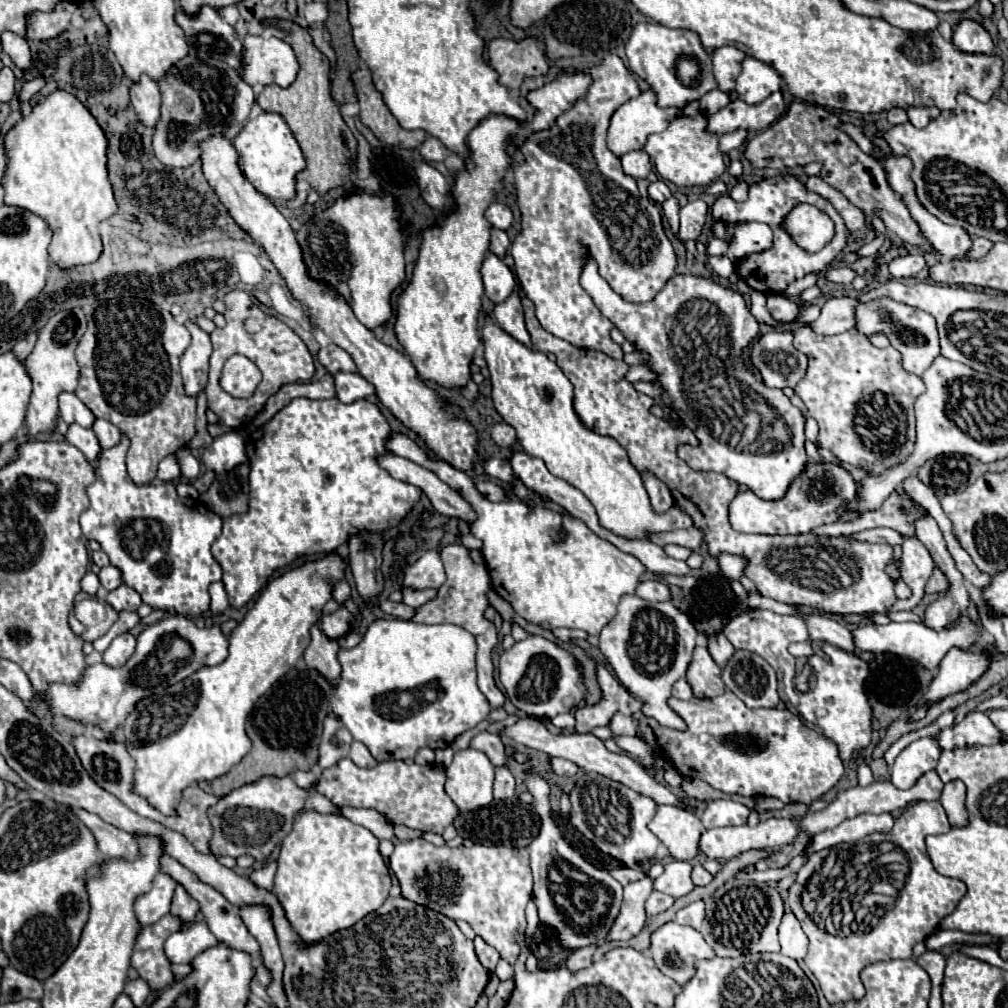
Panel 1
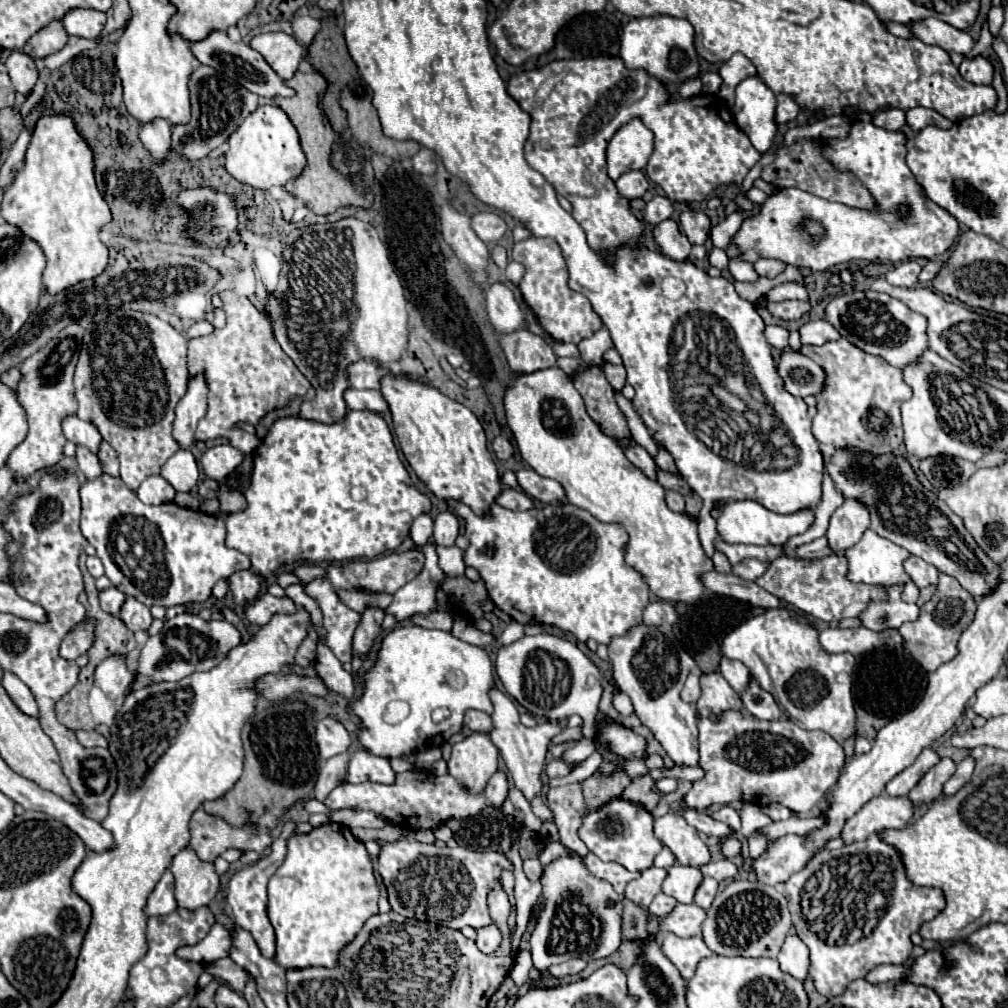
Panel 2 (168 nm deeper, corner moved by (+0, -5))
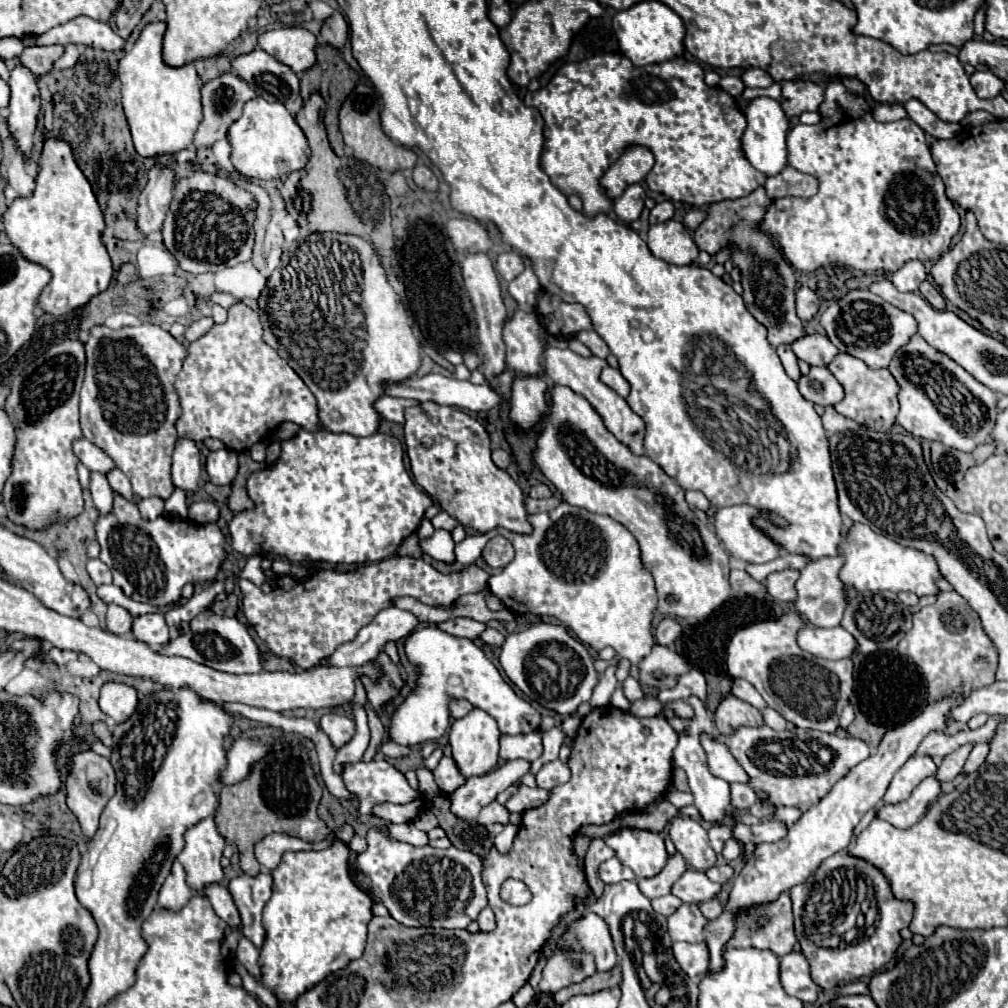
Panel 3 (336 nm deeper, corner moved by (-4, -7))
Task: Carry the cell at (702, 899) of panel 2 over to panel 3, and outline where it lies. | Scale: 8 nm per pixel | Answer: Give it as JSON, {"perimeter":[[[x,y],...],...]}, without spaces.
{"perimeter":[[[714,898],[714,900],[702,902],[702,904],[700,904],[700,910],[702,910],[702,914],[704,914],[708,920],[714,920],[714,918],[718,918],[718,916],[722,914],[722,904],[718,902],[718,898]]]}

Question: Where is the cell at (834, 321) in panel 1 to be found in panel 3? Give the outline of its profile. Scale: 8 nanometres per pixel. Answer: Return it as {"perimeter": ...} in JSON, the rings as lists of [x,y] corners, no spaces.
{"perimeter":[[[806,334],[802,340],[790,344],[790,350],[808,366],[828,366],[838,354],[838,348],[834,348],[834,344],[820,334]]]}

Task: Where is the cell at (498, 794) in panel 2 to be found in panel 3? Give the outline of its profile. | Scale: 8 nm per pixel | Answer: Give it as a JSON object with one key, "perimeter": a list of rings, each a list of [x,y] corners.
{"perimeter":[[[492,802],[492,804],[488,804],[486,808],[482,808],[482,812],[478,814],[478,818],[476,818],[476,822],[480,824],[480,826],[490,826],[490,824],[508,824],[508,812],[506,812],[506,808],[502,806],[502,804],[498,804],[498,802]]]}

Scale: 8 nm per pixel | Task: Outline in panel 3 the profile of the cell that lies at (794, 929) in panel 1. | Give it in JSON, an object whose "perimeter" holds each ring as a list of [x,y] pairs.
{"perimeter":[[[790,952],[786,956],[780,958],[780,980],[782,980],[782,988],[806,1002],[814,1002],[818,996],[818,986],[812,982],[810,972],[808,972],[808,960],[806,956],[802,956],[802,952]]]}

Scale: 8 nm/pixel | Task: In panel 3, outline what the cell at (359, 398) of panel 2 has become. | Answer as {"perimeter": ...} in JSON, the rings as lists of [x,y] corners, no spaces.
{"perimeter":[[[382,396],[380,400],[374,402],[376,410],[384,420],[404,424],[404,410],[408,406],[416,406],[418,400],[404,400],[404,398],[394,398],[394,396]]]}

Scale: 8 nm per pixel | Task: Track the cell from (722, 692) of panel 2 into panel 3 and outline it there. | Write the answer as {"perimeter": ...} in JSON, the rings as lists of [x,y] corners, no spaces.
{"perimeter":[[[728,694],[716,714],[714,714],[714,722],[720,734],[724,736],[732,736],[732,732],[740,726],[762,726],[762,714],[756,708],[750,708],[750,704],[738,700],[736,696]]]}

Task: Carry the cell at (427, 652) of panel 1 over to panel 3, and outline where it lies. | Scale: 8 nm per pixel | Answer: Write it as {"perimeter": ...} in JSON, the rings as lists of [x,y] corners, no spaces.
{"perimeter":[[[420,628],[406,640],[406,656],[420,670],[418,688],[404,700],[394,712],[390,734],[396,744],[412,746],[420,742],[438,740],[450,728],[450,710],[446,708],[450,698],[466,698],[472,706],[478,706],[498,722],[500,734],[516,736],[536,732],[542,714],[522,700],[508,682],[500,676],[498,668],[484,656],[484,652],[468,638],[446,634],[438,628]]]}

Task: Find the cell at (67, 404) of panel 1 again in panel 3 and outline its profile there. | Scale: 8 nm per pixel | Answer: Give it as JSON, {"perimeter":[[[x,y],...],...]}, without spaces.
{"perimeter":[[[82,438],[74,442],[74,454],[78,456],[78,460],[90,470],[90,472],[100,472],[100,474],[108,474],[114,470],[114,462],[94,444],[90,444],[90,440]]]}

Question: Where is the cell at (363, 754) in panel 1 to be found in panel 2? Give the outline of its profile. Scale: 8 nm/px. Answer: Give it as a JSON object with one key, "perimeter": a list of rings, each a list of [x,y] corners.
{"perimeter":[[[356,750],[350,758],[348,764],[348,782],[364,782],[364,780],[372,780],[372,782],[394,782],[394,770],[390,768],[390,760],[388,758],[378,758],[366,750]]]}

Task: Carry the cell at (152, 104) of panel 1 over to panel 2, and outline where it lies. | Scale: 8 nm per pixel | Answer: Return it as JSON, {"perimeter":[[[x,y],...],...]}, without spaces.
{"perimeter":[[[164,118],[140,124],[140,140],[156,158],[162,158],[170,150],[170,124]]]}

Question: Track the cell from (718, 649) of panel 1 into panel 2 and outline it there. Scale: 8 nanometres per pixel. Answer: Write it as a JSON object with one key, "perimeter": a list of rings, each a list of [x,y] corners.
{"perimeter":[[[722,656],[720,660],[720,666],[718,666],[720,674],[728,680],[728,684],[736,690],[736,692],[742,692],[746,688],[746,682],[750,680],[750,672],[746,670],[746,666],[738,660],[730,660],[726,656]]]}

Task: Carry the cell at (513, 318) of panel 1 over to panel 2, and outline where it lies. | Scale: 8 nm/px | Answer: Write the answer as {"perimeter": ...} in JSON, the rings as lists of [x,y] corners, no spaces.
{"perimeter":[[[524,328],[510,334],[500,334],[500,346],[514,374],[528,374],[556,364],[554,350],[542,338]]]}

